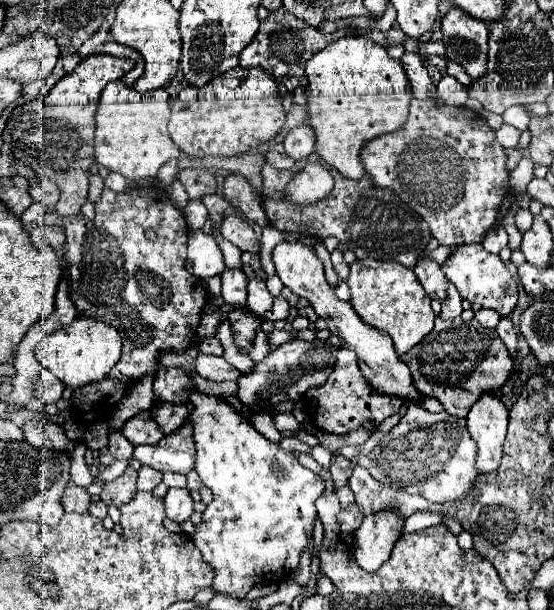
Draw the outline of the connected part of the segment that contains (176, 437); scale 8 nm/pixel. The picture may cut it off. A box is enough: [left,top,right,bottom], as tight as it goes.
[134,422,195,475]

